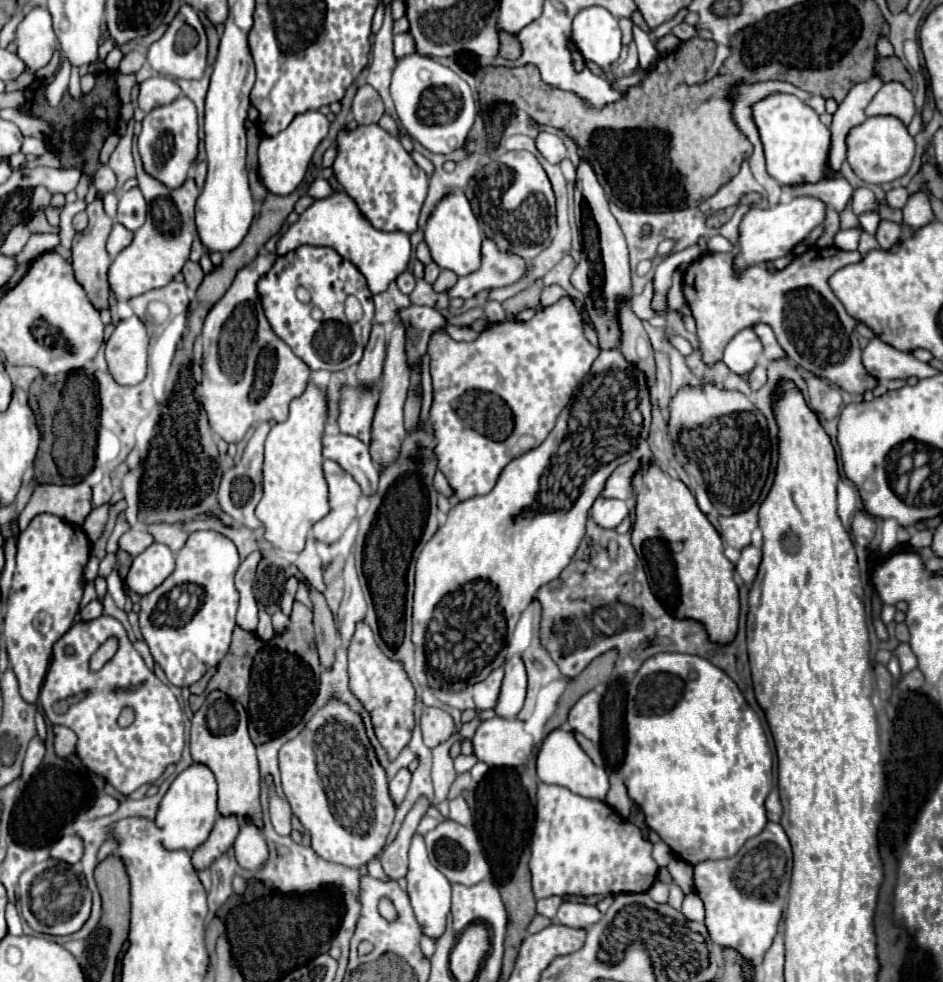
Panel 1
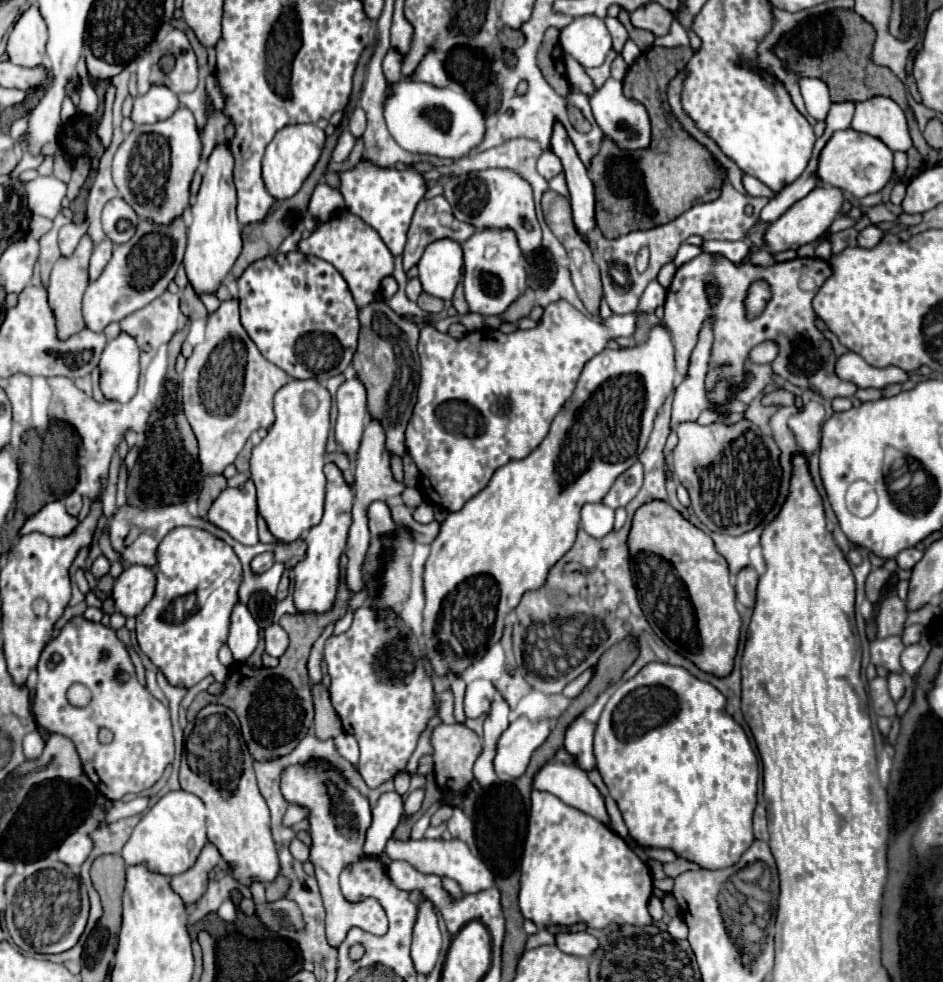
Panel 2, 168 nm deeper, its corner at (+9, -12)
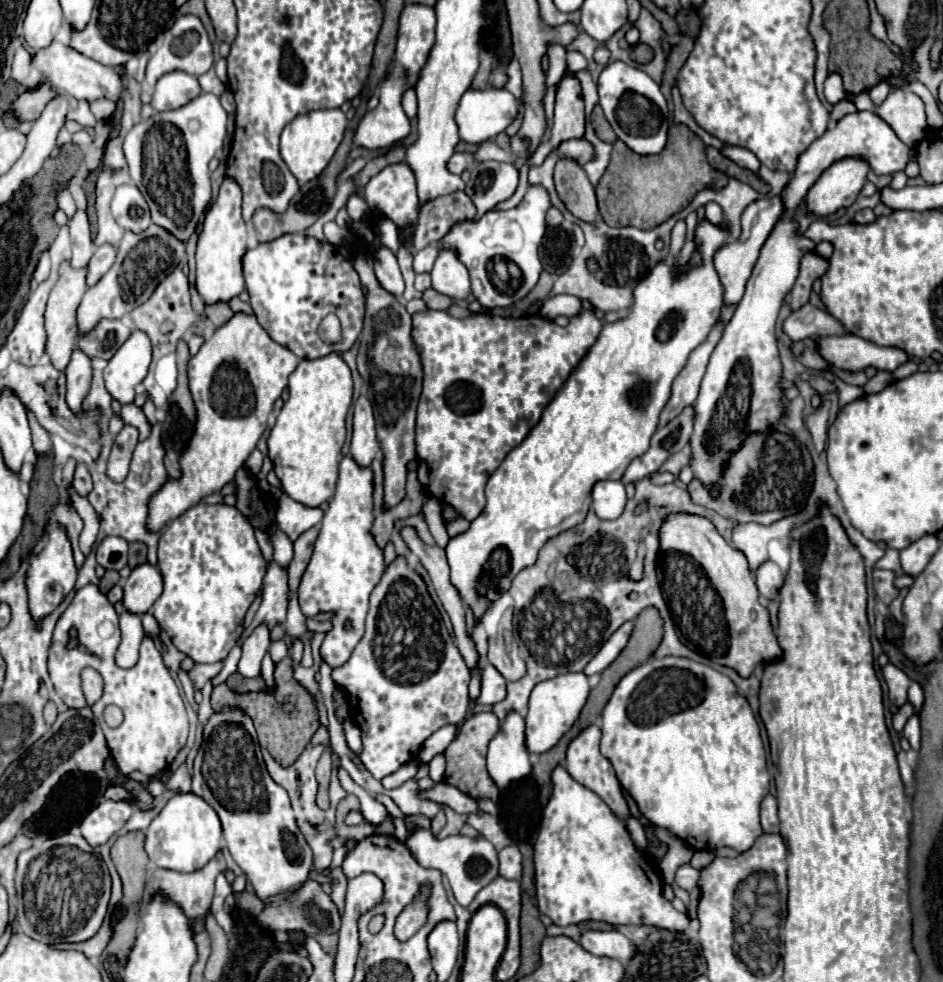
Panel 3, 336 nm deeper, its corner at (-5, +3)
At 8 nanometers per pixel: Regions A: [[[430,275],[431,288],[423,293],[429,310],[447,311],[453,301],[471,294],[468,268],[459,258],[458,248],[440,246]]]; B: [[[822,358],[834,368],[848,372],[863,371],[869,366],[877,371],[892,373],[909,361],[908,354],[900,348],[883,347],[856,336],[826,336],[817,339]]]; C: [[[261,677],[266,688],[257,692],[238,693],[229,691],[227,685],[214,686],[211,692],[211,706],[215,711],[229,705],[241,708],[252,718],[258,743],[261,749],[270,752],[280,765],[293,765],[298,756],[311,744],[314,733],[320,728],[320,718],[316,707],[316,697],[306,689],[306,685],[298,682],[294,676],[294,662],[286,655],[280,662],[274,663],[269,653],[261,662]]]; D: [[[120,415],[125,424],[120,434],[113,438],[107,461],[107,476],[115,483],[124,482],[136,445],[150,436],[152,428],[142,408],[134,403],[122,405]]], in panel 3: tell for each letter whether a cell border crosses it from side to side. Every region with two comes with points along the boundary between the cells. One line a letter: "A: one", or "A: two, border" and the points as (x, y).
A: two, border (431, 288), (433, 287), (437, 291), (445, 293), (453, 300)
B: one
C: two, border (275, 663), (272, 673), (274, 686), (266, 688)
D: two, border (125, 424), (129, 423), (137, 430), (137, 440), (139, 442)

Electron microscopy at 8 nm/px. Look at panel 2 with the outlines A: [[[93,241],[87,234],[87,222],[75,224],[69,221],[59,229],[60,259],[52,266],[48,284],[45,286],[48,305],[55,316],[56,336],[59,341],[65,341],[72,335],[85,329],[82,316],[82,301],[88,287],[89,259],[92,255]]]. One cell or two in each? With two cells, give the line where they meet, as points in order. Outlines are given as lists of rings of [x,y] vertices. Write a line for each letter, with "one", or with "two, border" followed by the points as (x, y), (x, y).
A: two, border (86, 234), (79, 239), (70, 254), (61, 256)

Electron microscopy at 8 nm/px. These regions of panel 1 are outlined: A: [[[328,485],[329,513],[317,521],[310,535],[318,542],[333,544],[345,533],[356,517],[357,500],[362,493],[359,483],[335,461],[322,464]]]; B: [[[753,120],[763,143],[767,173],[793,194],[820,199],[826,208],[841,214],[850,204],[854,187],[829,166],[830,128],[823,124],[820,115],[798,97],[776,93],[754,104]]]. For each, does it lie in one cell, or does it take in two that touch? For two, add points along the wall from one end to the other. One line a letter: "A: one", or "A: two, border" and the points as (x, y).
A: one
B: two, border (839, 177), (824, 178), (814, 183), (803, 182), (787, 187)

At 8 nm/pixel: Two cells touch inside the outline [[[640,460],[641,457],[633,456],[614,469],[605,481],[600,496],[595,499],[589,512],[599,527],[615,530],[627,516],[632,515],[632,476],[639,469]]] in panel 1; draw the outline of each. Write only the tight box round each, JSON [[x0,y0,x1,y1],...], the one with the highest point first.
[[600,456,641,502],[589,496,632,530]]

